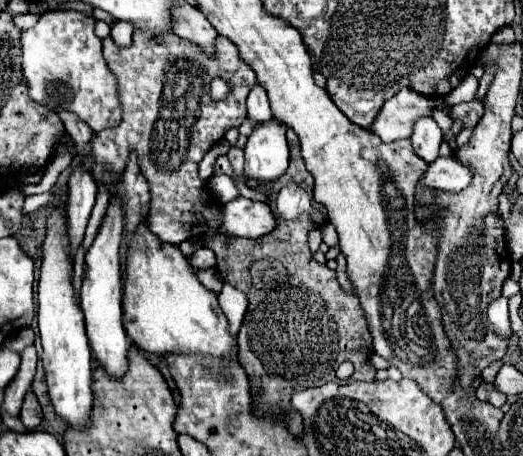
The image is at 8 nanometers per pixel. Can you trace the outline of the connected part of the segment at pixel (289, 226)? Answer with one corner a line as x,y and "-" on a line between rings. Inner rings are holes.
311,200
313,206
299,214
297,220
277,220
277,228
257,240
203,236
201,244
211,248
217,256
217,272
221,278
245,292
249,308
241,330
237,334
239,364
245,368
251,384
251,408
257,418
269,418
271,422
285,420
287,430
293,436
303,434
303,420
291,408
291,394
309,386
321,386
323,382
337,380
335,370
341,362
349,360
355,366
353,380
375,380
375,368
369,364
373,354
369,326
361,310
359,298
345,294
337,282
333,270
315,262
313,252
307,246
307,232
317,222
317,228
327,222
327,212
321,204
-
259,258
279,260
287,268
287,284
259,290
251,284
249,266

